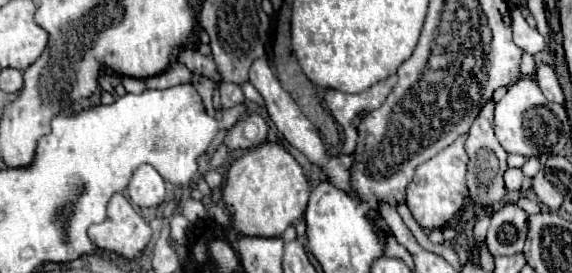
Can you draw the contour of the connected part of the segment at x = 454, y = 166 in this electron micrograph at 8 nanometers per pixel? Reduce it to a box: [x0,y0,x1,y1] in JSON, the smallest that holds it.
[405,136,469,230]

